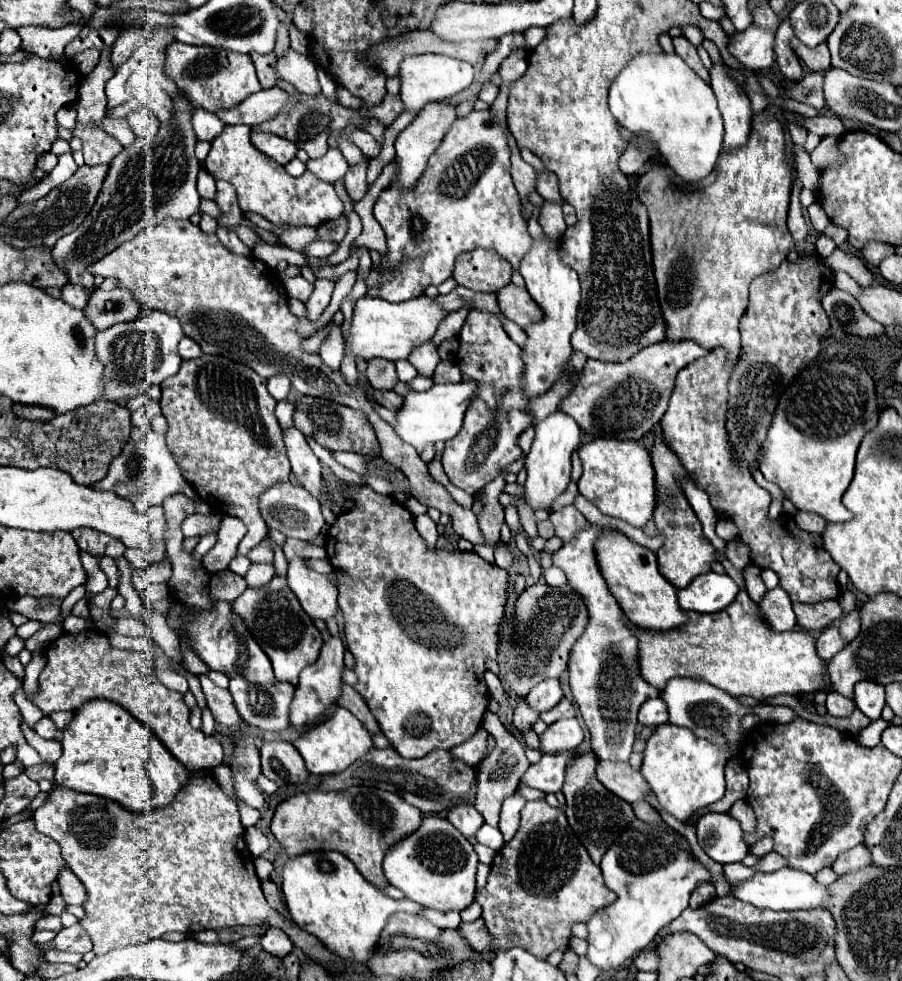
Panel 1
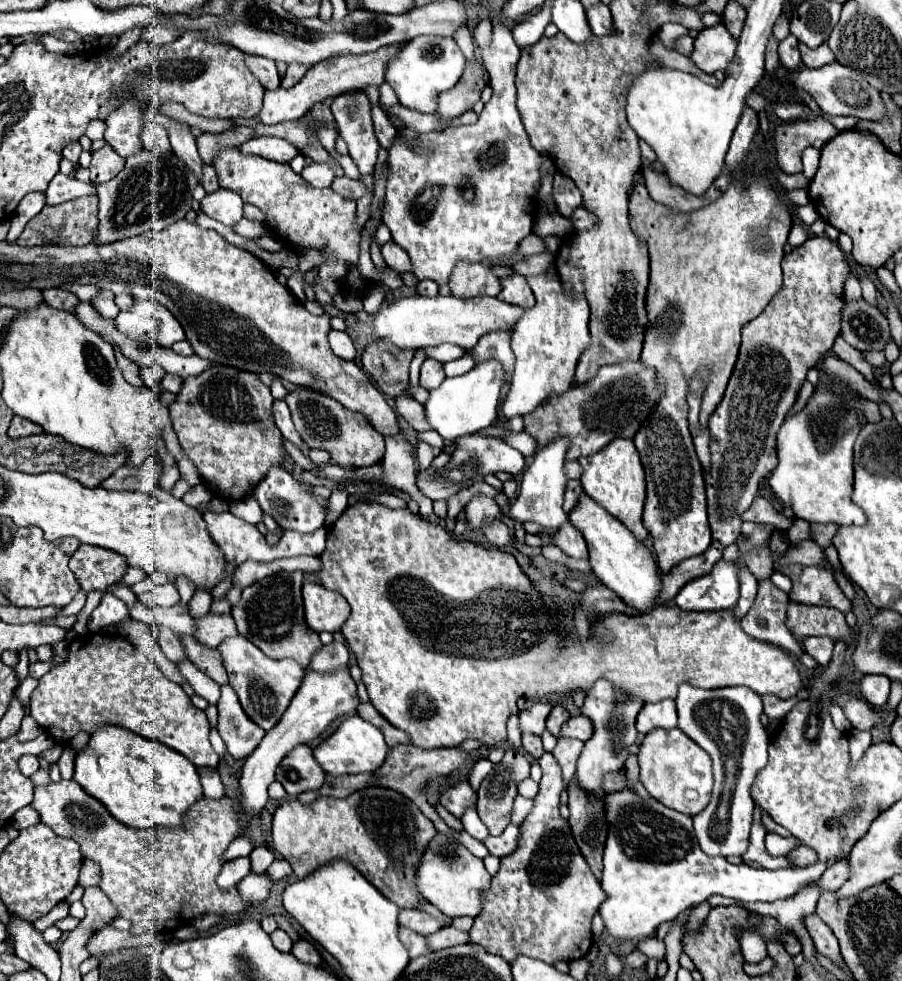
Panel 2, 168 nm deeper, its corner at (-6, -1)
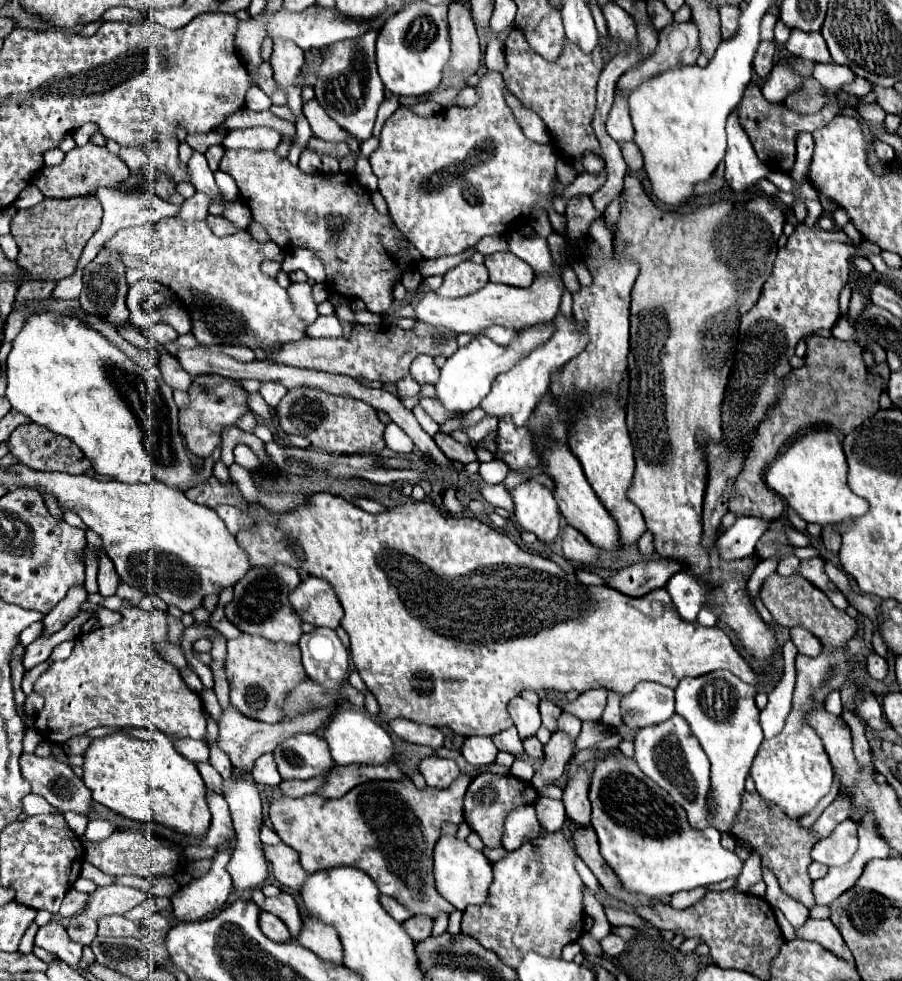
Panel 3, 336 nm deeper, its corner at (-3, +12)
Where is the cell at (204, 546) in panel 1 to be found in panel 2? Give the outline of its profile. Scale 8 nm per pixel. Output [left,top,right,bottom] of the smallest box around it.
[177,578,193,604]

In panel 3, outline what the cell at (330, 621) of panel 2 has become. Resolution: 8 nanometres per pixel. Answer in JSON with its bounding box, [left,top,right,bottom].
[290,577,342,629]

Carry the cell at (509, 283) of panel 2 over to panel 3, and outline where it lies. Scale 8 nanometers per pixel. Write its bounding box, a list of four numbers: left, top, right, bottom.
[484,253,534,287]

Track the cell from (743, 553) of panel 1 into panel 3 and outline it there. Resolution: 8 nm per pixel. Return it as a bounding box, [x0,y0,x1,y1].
[698,607,720,627]

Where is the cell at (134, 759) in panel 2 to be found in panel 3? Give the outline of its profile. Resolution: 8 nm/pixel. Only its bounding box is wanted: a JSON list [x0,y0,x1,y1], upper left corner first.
[84,727,210,835]

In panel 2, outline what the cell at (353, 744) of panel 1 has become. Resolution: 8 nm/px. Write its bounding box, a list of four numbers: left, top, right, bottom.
[315,714,389,776]

